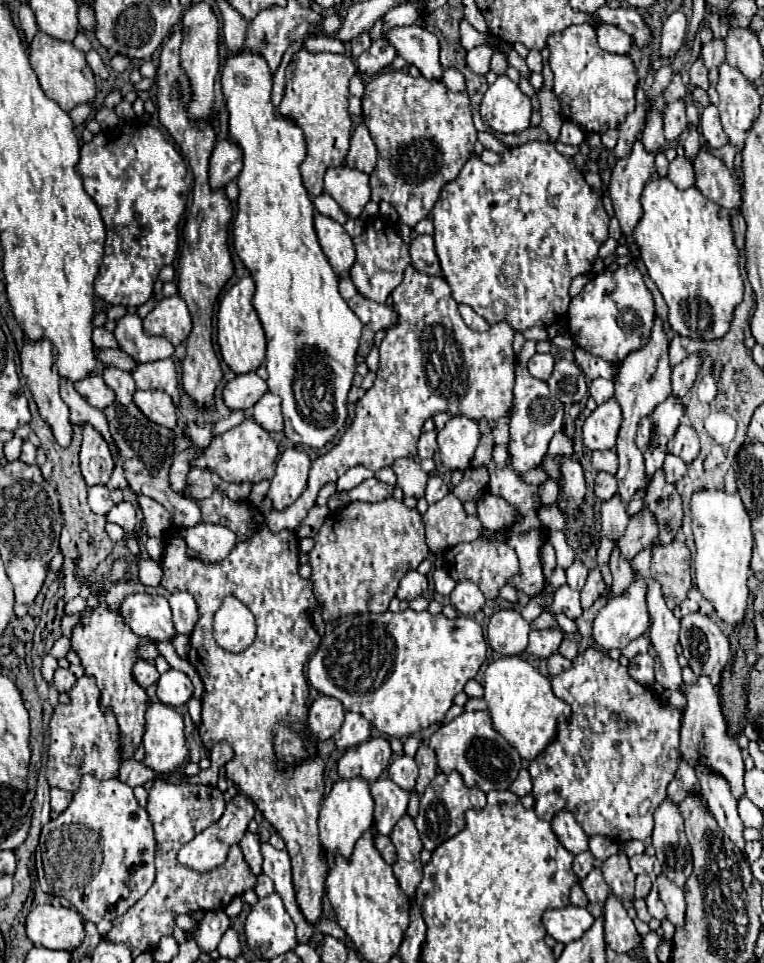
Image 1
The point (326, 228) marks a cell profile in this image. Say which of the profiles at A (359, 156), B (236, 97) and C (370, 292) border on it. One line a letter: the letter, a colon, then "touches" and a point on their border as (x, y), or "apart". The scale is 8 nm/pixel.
A: apart
B: touches (322, 248)
C: touches (354, 257)

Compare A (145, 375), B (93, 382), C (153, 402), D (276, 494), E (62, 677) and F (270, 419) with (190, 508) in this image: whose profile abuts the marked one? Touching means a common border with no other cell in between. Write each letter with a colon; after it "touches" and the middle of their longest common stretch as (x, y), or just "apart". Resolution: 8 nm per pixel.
A: touches (134, 380)
B: touches (109, 388)
C: touches (146, 415)
D: apart
E: apart
F: apart

